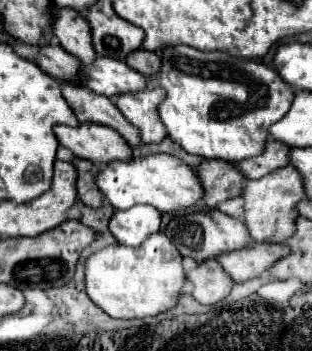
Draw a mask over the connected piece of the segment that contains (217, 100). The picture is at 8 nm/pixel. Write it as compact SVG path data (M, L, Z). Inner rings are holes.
M163 46L161 66L155 74L147 76L147 84L165 90L165 100L159 104L159 118L167 128L167 136L177 142L185 152L197 154L207 160L239 162L263 152L267 140L265 128L279 122L291 108L293 88L277 76L277 72L255 60L237 58L229 52L201 52L191 46Z

